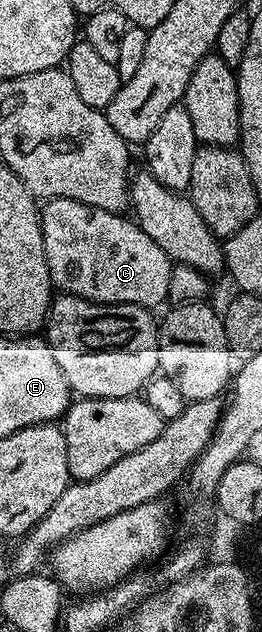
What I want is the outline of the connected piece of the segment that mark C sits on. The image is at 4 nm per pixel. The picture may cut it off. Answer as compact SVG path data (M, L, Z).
M50 198L40 207L39 213L41 215L41 231L43 232L45 255L49 265L49 281L53 283L54 287L61 294L74 294L92 302L130 302L136 306L144 306L146 308L154 308L153 306L159 305L161 301L164 303L168 299L174 263L169 261L167 252L163 252L163 248L159 248L159 244L155 244L155 240L151 240L151 236L147 236L147 232L143 232L136 221L130 220L128 217L125 219L125 216L121 214L112 214L94 206L76 202L70 198Z

